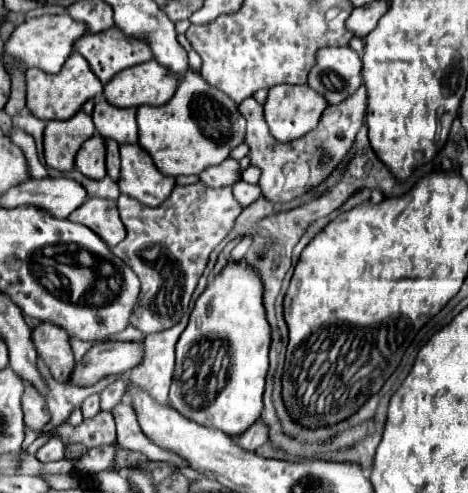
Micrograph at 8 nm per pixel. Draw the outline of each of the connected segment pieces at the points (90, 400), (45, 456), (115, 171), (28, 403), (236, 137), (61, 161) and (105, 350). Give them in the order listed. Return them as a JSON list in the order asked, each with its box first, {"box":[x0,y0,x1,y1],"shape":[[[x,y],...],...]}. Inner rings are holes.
[{"box":[82,394,100,420],"shape":[[[92,394],[92,396],[88,396],[88,398],[82,402],[82,416],[84,416],[84,420],[86,420],[86,418],[94,418],[98,412],[100,412],[98,394]]]},{"box":[36,434,64,462],"shape":[[[52,434],[50,440],[36,452],[36,458],[40,462],[52,462],[52,460],[64,458],[64,442],[60,440],[60,436]]]},{"box":[106,140,120,182],"shape":[[[106,140],[108,154],[106,154],[106,166],[108,166],[108,176],[118,182],[120,178],[120,154],[118,154],[118,144],[114,140]]]},{"box":[22,384,50,432],"shape":[[[26,384],[26,396],[22,396],[22,408],[24,424],[30,430],[42,432],[44,426],[50,422],[50,410],[46,402],[42,400],[42,396],[38,396],[38,392],[34,392],[34,388],[30,388],[30,384]]]},{"box":[136,70,246,176],"shape":[[[190,70],[184,74],[178,84],[176,94],[162,106],[140,106],[136,110],[138,120],[138,144],[146,148],[156,164],[156,168],[166,176],[182,176],[182,174],[200,174],[208,166],[216,166],[224,162],[230,152],[244,142],[246,138],[246,118],[240,114],[238,104],[230,100],[218,88],[212,88],[198,72]]]},{"box":[44,110,94,172],"shape":[[[82,110],[66,122],[48,122],[44,132],[44,160],[50,168],[70,172],[74,158],[86,138],[94,134],[92,116]]]},{"box":[70,342,144,386],"shape":[[[98,342],[84,356],[84,360],[76,364],[70,380],[76,386],[90,386],[108,374],[124,374],[124,372],[140,366],[142,360],[144,360],[144,344],[142,342]]]}]

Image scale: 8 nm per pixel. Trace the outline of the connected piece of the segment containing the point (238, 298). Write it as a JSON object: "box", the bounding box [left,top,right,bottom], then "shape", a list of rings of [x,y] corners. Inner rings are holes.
{"box":[170,262,270,436],"shape":[[[230,262],[200,294],[190,322],[176,344],[176,368],[170,386],[170,406],[184,418],[202,426],[216,426],[228,436],[240,436],[260,418],[268,372],[270,326],[262,306],[262,282],[252,268]]]}

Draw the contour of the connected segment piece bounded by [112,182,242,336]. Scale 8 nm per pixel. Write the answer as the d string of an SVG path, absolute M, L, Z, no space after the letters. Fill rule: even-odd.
M198 182L176 186L170 198L158 208L148 208L122 194L118 198L118 210L128 234L112 248L112 254L124 260L140 278L140 302L136 302L130 322L146 336L168 330L188 312L190 296L212 250L234 228L242 208L238 208L238 202L232 196L232 188L210 188L204 182Z

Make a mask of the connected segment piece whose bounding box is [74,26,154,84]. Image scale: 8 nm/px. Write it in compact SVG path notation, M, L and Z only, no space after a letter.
M116 26L96 34L86 32L74 42L74 50L78 50L88 60L92 72L102 84L108 84L108 80L112 80L112 76L116 76L120 70L154 58L150 46L144 40L126 36Z

